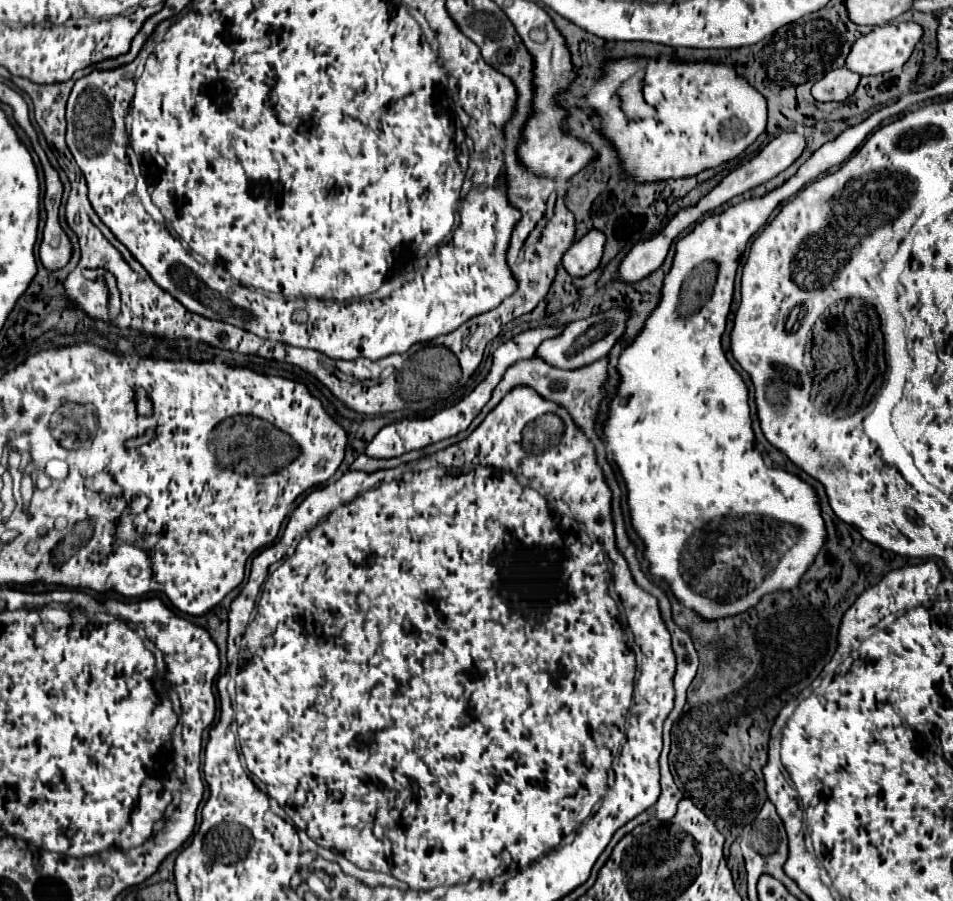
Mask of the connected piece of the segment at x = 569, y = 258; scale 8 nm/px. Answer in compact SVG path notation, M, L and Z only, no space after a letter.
M589 230L579 242L575 242L563 256L563 268L571 276L587 276L601 264L601 254L605 250L605 234L599 230Z

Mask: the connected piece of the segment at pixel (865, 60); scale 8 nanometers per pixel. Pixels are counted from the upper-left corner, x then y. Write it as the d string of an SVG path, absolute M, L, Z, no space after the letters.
M901 22L901 24L885 24L885 26L879 26L875 30L871 30L869 34L861 36L849 56L847 56L847 68L861 74L861 76L871 76L871 74L883 74L883 72L889 72L893 68L901 68L909 56L913 54L915 46L919 44L923 36L923 28L915 22Z

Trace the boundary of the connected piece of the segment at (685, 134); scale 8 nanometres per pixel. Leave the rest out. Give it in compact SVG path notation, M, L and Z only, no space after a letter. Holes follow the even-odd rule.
M623 58L619 62L607 62L605 76L589 90L587 104L597 110L595 128L599 128L609 138L613 138L613 144L615 144L617 152L621 154L625 172L639 182L685 178L685 176L695 176L701 170L715 168L715 166L739 156L749 144L755 142L755 138L765 130L765 124L767 124L765 98L761 94L757 94L757 90L753 90L753 86L745 84L745 80L735 74L733 66L711 64L711 62L683 64L677 60L669 62L669 58L661 58L661 60ZM639 70L645 70L643 96L645 96L647 104L655 106L655 116L631 120L621 110L617 88L621 86L621 82L625 82L629 76L633 76Z

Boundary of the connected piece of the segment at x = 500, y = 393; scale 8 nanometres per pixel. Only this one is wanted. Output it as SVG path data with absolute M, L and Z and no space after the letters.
M537 356L527 358L527 360L521 360L521 362L513 364L513 366L505 372L503 380L501 380L499 386L493 390L493 398L487 402L487 406L481 410L481 414L473 420L473 424L467 428L467 432L461 432L461 434L449 438L449 444L455 444L455 442L467 438L469 432L481 424L481 420L487 416L487 412L491 412L491 410L501 402L501 398L503 398L511 388L515 388L515 386L519 386L519 384L531 386L531 388L537 390L543 398L565 406L565 408L573 414L573 420L577 422L577 426L581 426L587 436L595 438L595 434L599 434L599 406L601 406L601 402L607 398L607 392L605 392L605 384L607 384L607 378L609 378L607 366L609 366L609 358L601 358L601 360L593 362L593 364L583 366L583 368L577 368L577 370L561 370L561 368L549 366L549 364L545 364L545 362L543 362L541 358L537 358Z

